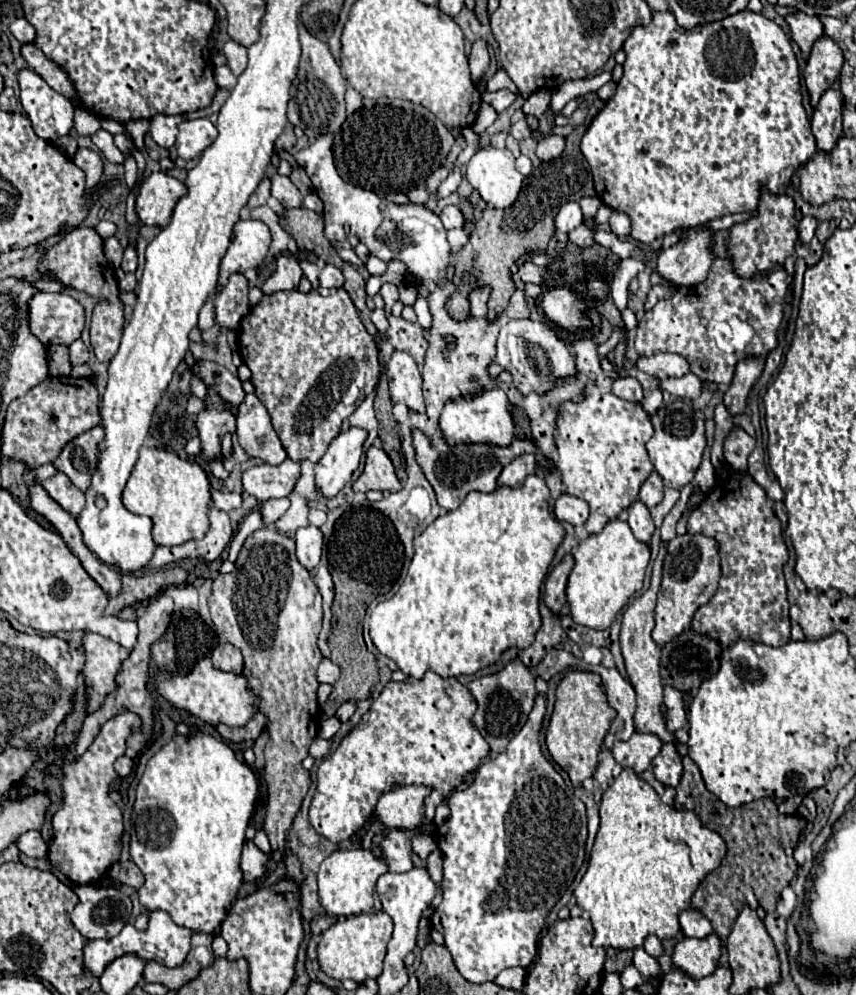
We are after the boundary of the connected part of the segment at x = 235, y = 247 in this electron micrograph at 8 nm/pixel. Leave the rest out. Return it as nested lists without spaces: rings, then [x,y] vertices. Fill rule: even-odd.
[[[255,219],[237,221],[233,225],[229,249],[227,249],[225,257],[221,259],[219,285],[215,291],[219,293],[227,285],[229,275],[243,273],[249,267],[261,265],[261,261],[267,255],[269,243],[271,243],[271,233],[269,233],[267,225],[263,225],[261,221],[255,221]]]

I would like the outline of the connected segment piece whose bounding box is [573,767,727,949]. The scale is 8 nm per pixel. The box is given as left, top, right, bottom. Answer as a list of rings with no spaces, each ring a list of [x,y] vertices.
[[[629,767],[623,769],[621,775],[603,793],[599,811],[601,827],[591,849],[589,867],[573,891],[577,905],[591,917],[595,929],[593,945],[633,949],[643,945],[643,939],[651,933],[659,939],[675,937],[679,931],[677,915],[689,907],[691,895],[697,889],[699,881],[721,865],[727,851],[725,841],[715,831],[707,829],[695,813],[677,811],[675,807],[665,805],[655,789]]]

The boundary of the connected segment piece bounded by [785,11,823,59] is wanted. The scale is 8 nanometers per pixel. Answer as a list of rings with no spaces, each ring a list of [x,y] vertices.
[[[801,11],[787,15],[785,21],[789,23],[793,41],[799,45],[803,57],[807,59],[813,43],[823,35],[823,25],[821,25],[821,21],[819,21],[817,17],[809,17],[809,15],[801,13]]]

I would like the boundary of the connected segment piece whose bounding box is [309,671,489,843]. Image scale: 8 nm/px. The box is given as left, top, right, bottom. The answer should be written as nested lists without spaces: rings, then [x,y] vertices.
[[[427,671],[423,679],[409,677],[405,683],[389,681],[363,716],[365,718],[343,737],[333,755],[325,757],[319,765],[317,791],[309,809],[309,821],[315,831],[333,843],[347,841],[371,815],[379,795],[391,789],[395,783],[433,787],[433,793],[425,801],[425,817],[433,819],[435,807],[441,803],[441,799],[463,781],[463,775],[477,771],[489,753],[487,741],[471,725],[473,713],[475,701],[455,677],[441,677],[435,671]]]

